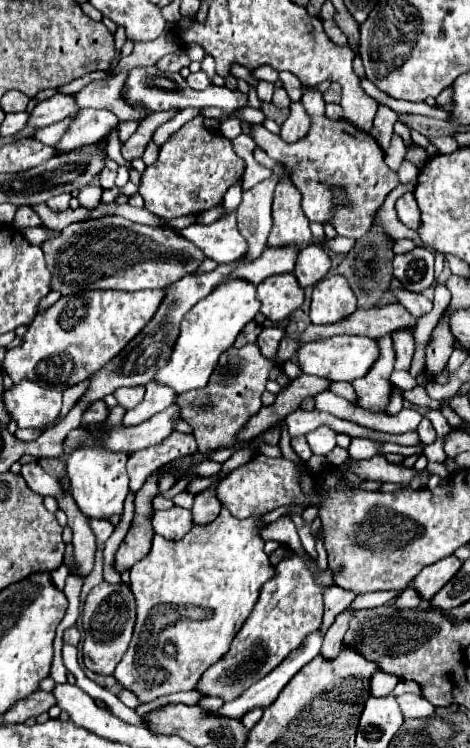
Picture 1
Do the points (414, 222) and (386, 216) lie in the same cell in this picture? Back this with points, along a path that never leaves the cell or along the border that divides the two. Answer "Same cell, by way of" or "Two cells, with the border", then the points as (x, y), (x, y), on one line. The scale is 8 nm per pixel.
Two cells, with the border (413, 191), (406, 192), (406, 194), (400, 196), (395, 207), (400, 222), (404, 226), (417, 231)

